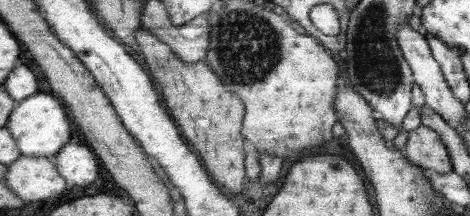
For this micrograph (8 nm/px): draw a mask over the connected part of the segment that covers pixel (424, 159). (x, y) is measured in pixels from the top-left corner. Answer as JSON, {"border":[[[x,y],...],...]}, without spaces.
{"border":[[[420,126],[408,132],[404,153],[407,153],[411,162],[428,171],[447,174],[454,169],[442,137],[428,126]]]}

